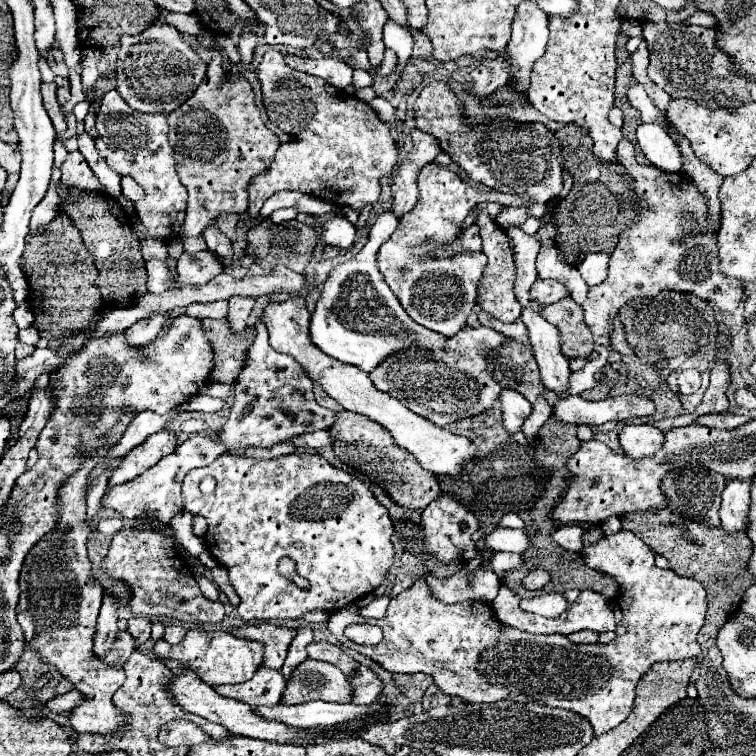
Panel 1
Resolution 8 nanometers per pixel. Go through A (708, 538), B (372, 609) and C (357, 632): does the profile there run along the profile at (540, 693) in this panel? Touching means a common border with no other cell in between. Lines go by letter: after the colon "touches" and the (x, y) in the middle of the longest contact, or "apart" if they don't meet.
A: touches (706, 598)
B: touches (373, 618)
C: touches (364, 644)

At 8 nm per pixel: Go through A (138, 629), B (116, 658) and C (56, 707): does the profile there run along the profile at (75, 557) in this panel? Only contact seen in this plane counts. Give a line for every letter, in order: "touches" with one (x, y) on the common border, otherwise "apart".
A: apart
B: touches (109, 665)
C: touches (81, 701)

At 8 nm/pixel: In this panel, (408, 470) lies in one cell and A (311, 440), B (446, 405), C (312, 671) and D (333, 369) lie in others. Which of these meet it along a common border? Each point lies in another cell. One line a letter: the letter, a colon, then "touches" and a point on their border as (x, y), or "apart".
A: touches (329, 436)
B: apart
C: apart
D: touches (392, 438)

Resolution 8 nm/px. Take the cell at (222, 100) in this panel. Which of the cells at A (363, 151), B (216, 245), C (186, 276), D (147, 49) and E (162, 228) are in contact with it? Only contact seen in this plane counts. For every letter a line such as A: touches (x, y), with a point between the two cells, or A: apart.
A: touches (256, 175)
B: touches (204, 236)
C: touches (195, 251)
D: touches (192, 94)
E: touches (177, 173)

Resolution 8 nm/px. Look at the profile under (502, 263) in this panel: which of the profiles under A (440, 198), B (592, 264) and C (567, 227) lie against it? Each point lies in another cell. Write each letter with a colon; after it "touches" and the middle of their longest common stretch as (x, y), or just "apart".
A: touches (480, 276)
B: apart
C: apart

